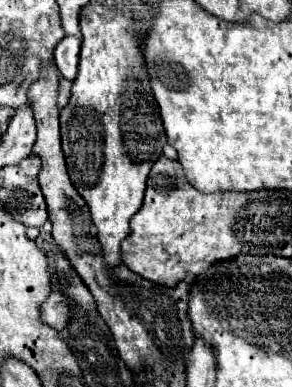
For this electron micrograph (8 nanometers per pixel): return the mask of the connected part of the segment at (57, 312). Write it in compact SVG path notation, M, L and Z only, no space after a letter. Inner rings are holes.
M52 292L46 298L46 302L42 302L42 306L40 306L42 322L46 322L50 328L56 328L56 330L64 330L66 328L68 314L70 314L68 300L62 294L58 294L58 292Z

